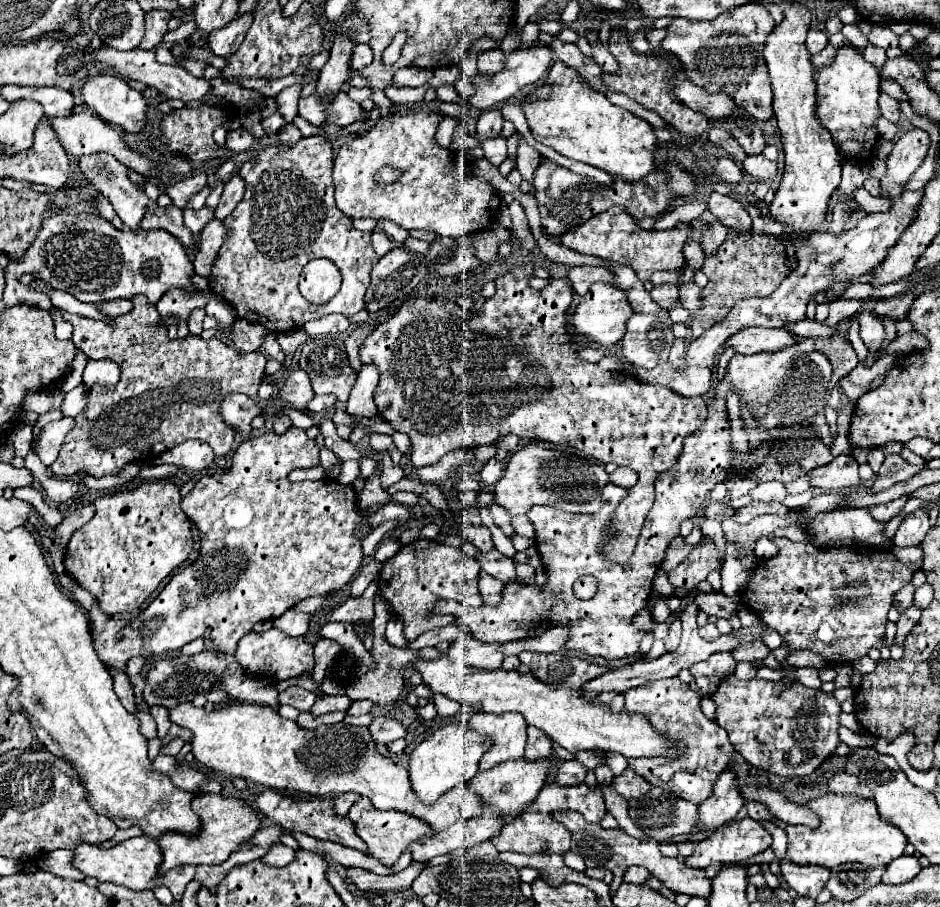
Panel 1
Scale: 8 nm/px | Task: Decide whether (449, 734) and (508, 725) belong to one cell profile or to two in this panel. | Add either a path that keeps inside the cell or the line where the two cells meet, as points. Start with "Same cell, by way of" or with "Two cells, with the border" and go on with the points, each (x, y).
Two cells, with the border (467, 720), (475, 730), (487, 734), (488, 737), (493, 739), (491, 749), (479, 762), (479, 770)

